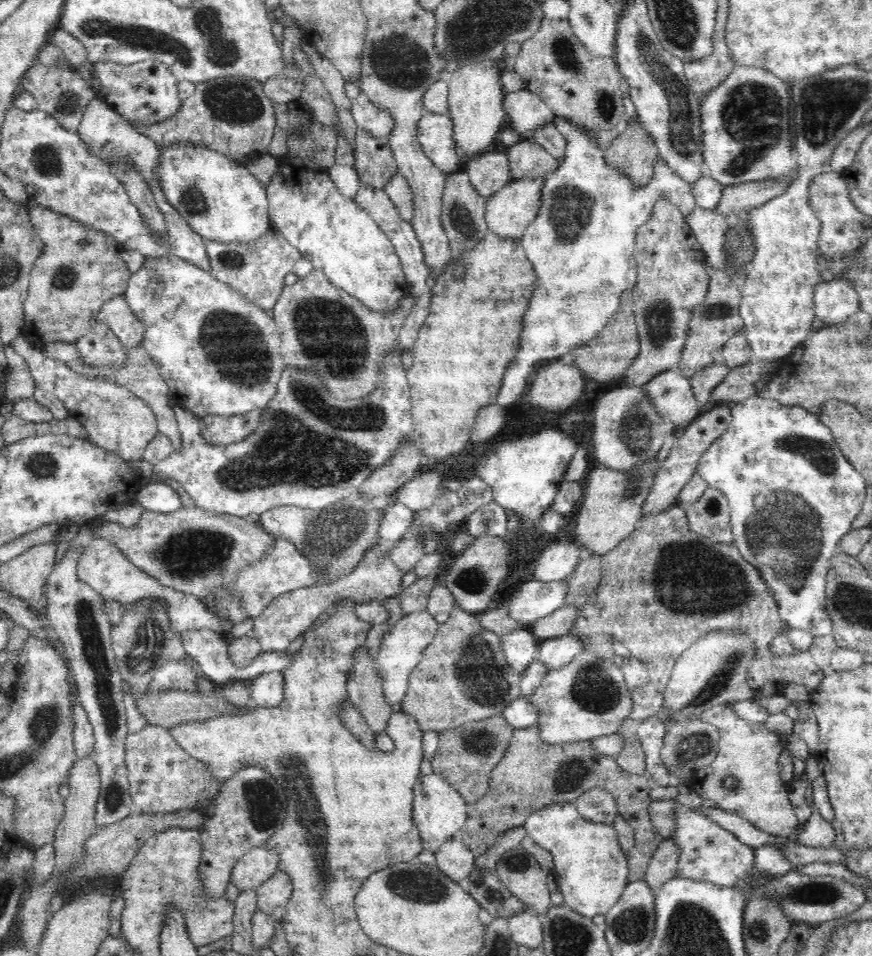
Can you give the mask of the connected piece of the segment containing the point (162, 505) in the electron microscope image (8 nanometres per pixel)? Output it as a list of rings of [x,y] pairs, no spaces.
[[[148,482],[136,492],[135,498],[150,512],[168,514],[180,510],[180,506],[183,506],[178,491],[164,482]]]

